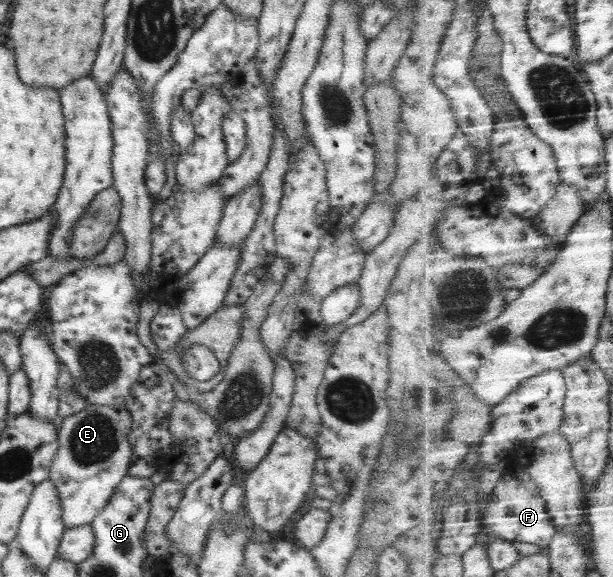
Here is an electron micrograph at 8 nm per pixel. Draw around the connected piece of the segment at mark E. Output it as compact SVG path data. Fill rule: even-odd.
M124 403L87 404L81 411L65 416L61 422L57 436L59 448L47 480L53 482L59 492L66 530L90 524L106 508L121 480L128 476L133 456L129 443L131 424L133 419Z

